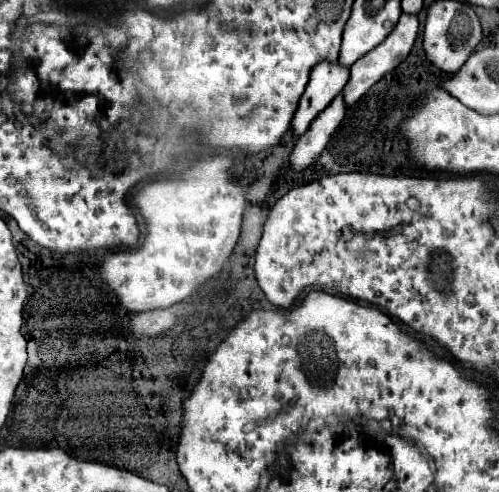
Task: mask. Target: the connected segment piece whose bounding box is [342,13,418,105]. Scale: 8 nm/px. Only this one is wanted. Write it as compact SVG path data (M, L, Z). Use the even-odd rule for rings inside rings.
M402 13L398 25L394 27L394 31L378 45L374 47L370 53L366 53L364 57L360 57L352 67L350 67L350 81L346 83L344 87L344 99L346 99L346 105L352 105L356 103L374 83L378 83L384 75L391 73L397 68L410 53L414 41L416 41L416 35L418 35L418 17L416 15L406 15Z

